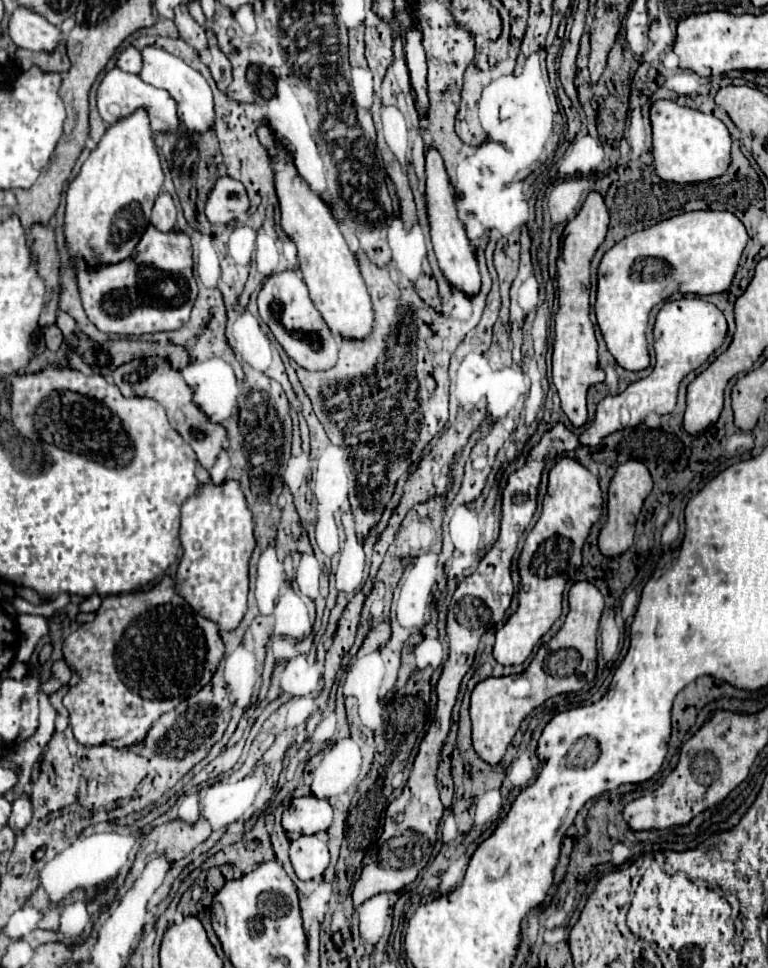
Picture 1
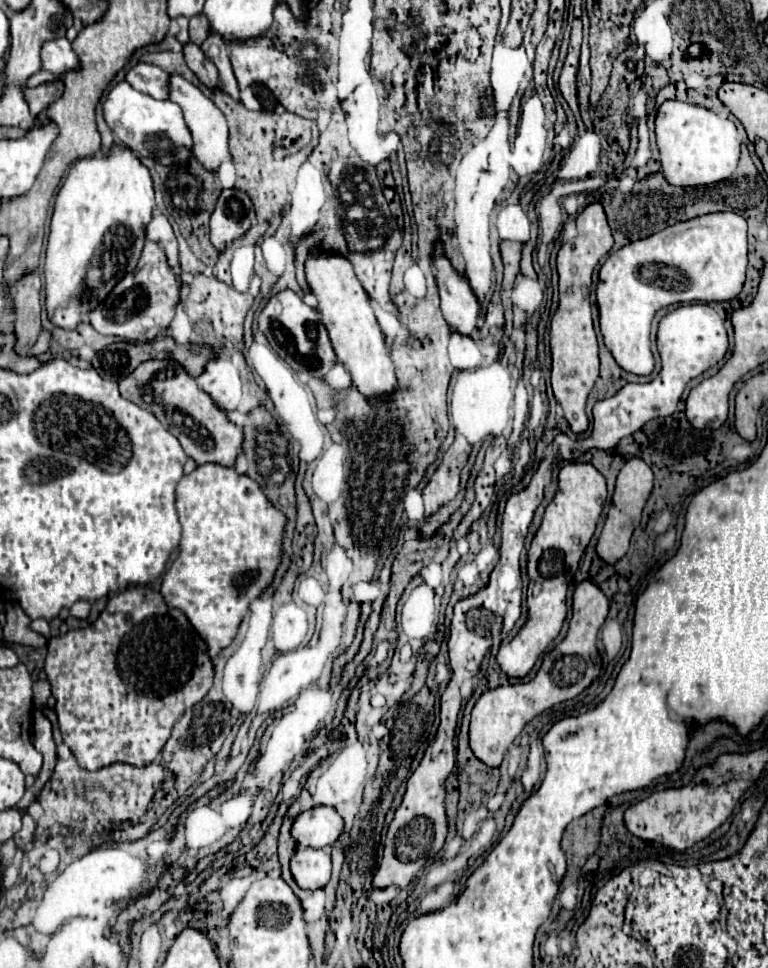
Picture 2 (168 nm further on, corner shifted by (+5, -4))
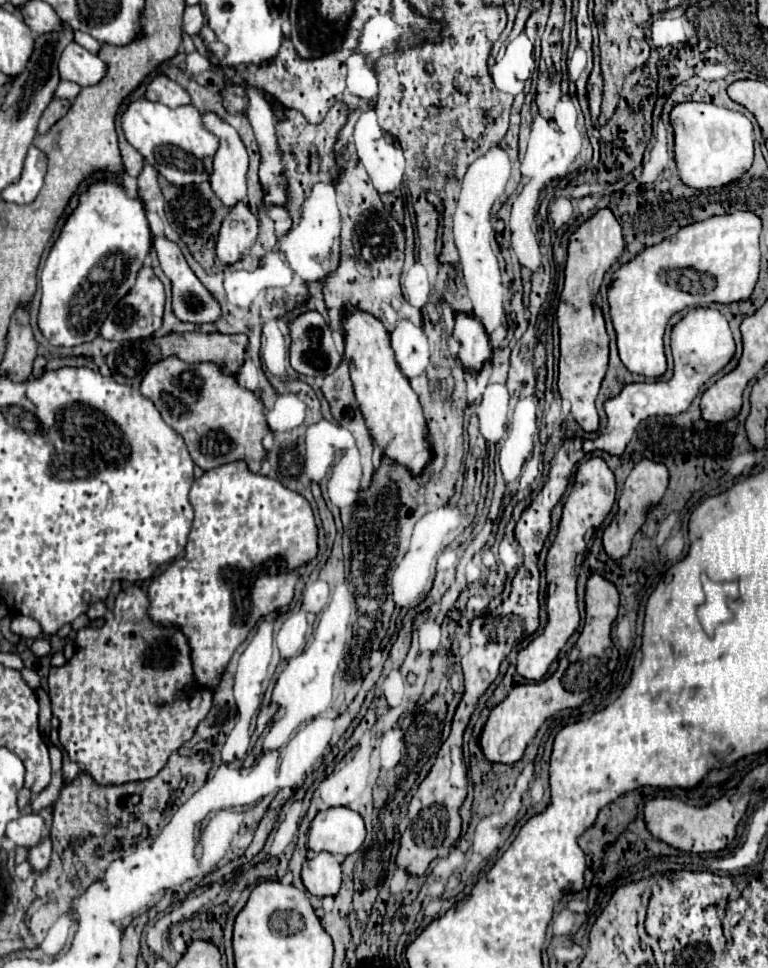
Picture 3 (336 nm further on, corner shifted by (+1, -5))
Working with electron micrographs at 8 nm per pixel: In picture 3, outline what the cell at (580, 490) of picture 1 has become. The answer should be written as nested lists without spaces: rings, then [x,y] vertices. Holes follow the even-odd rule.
[[[598,456],[584,460],[576,470],[572,490],[562,508],[558,534],[546,554],[546,582],[548,582],[546,628],[538,638],[534,638],[516,656],[516,670],[526,680],[538,682],[546,674],[552,660],[558,656],[558,652],[564,648],[564,644],[568,642],[568,638],[574,634],[574,630],[580,624],[580,612],[576,606],[576,580],[578,580],[576,558],[578,558],[578,554],[588,550],[590,534],[600,528],[600,524],[608,516],[614,500],[616,500],[616,482],[614,482],[614,474],[608,468],[608,464]]]

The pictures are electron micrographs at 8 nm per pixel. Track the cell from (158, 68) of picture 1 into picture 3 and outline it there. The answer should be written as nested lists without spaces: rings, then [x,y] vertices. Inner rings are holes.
[[[202,112],[202,126],[220,140],[218,152],[214,154],[214,170],[210,174],[212,190],[226,206],[234,206],[246,200],[246,148],[236,130],[218,114]]]

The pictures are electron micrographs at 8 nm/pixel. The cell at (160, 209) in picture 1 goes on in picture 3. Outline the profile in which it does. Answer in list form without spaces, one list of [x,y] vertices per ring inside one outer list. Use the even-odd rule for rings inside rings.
[[[158,234],[158,236],[154,236],[154,250],[158,254],[158,260],[160,260],[164,274],[172,280],[172,310],[174,310],[174,314],[184,322],[198,322],[198,324],[210,324],[216,318],[220,318],[218,302],[210,296],[210,292],[202,286],[202,282],[190,270],[178,244],[168,240],[164,234]]]

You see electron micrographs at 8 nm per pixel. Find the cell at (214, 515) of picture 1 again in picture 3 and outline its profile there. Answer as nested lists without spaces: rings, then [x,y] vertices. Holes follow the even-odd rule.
[[[230,462],[206,470],[190,488],[190,504],[194,508],[194,522],[184,558],[172,562],[152,580],[148,588],[148,614],[154,622],[178,624],[188,634],[196,674],[194,682],[212,690],[218,684],[218,674],[224,672],[234,650],[246,640],[258,618],[290,604],[298,580],[298,566],[312,560],[318,552],[316,522],[304,496],[272,478],[250,472],[244,462]]]

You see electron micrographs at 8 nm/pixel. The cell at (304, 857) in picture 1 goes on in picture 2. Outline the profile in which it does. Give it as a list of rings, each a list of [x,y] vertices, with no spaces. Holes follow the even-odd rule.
[[[298,847],[292,863],[290,863],[294,881],[302,889],[322,889],[330,881],[332,863],[331,847],[326,849],[312,849],[312,847]]]

